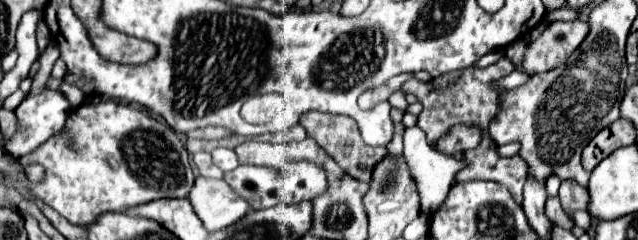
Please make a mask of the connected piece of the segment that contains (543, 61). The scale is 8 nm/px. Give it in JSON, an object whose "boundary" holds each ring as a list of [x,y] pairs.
{"boundary":[[[584,20],[552,22],[536,40],[528,44],[522,60],[522,70],[528,76],[534,76],[562,66],[574,48],[578,48],[582,36],[586,36]]]}

